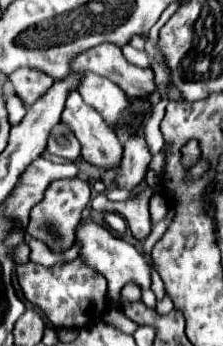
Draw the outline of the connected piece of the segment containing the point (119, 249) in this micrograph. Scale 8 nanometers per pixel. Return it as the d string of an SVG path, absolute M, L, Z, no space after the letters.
M85 221L83 225L77 227L77 241L83 245L81 249L81 257L85 259L87 265L91 265L93 269L97 269L105 279L107 279L107 299L111 305L117 305L119 303L119 295L121 295L121 289L125 283L129 281L135 281L139 283L143 289L147 289L151 285L151 265L147 263L147 259L127 241L119 239L119 237L113 237L113 233L109 229L105 229L103 225L99 223L93 223L93 221Z

